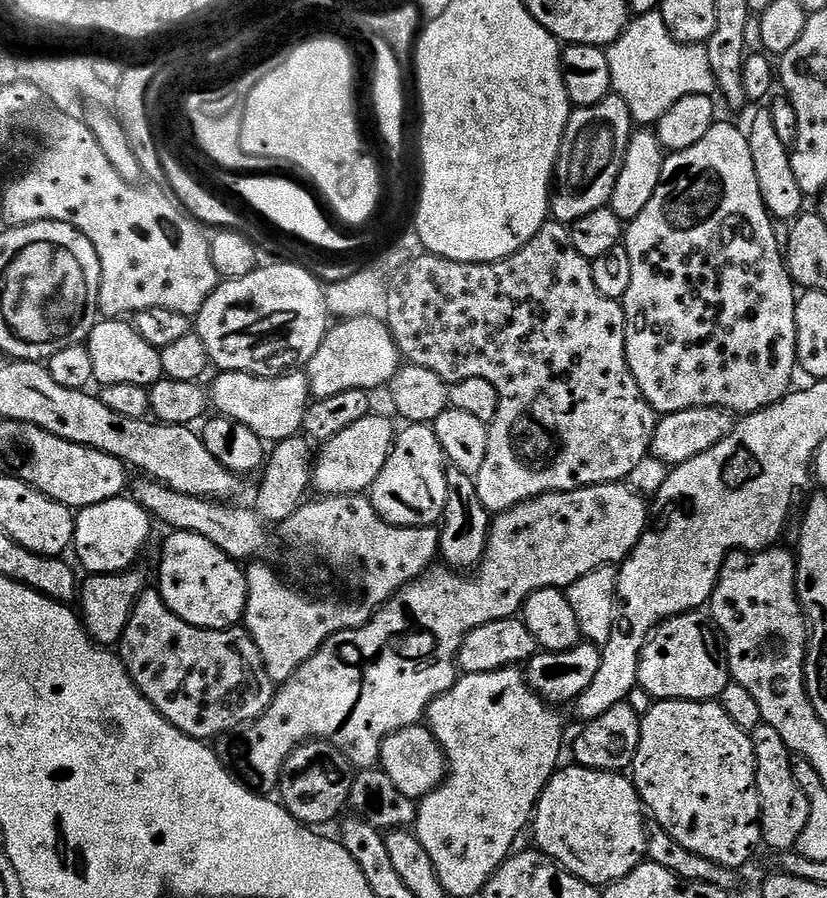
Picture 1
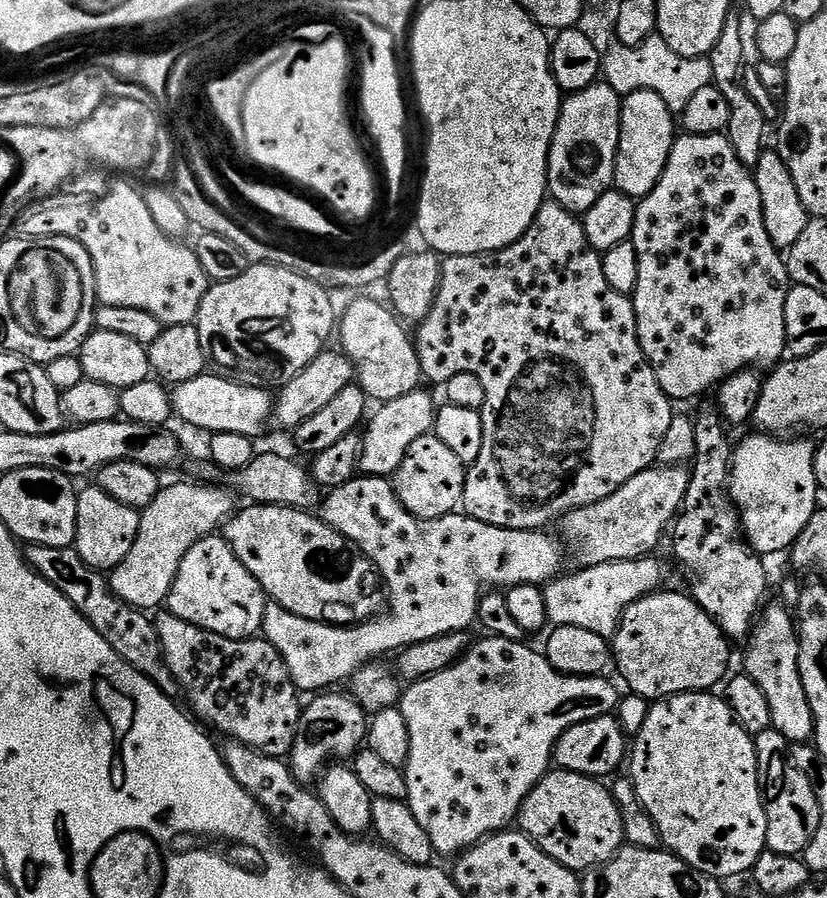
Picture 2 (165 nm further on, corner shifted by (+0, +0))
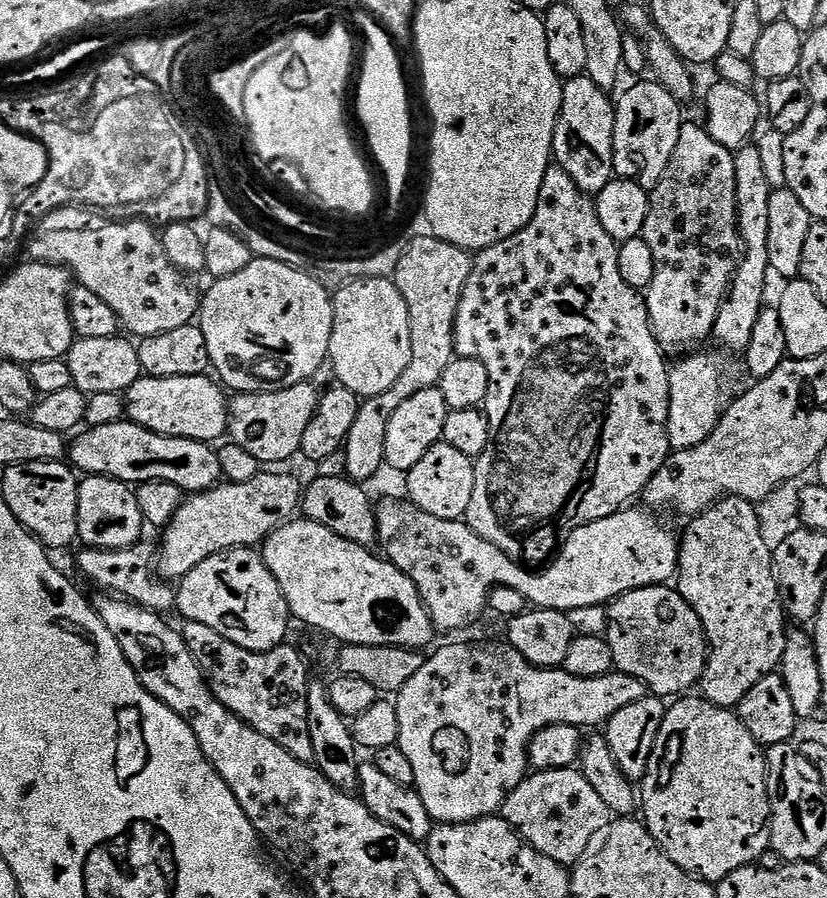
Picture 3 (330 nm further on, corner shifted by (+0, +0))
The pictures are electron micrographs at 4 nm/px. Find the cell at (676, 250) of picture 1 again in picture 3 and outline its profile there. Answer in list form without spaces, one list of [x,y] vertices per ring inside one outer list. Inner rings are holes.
[[[685,122],[678,134],[678,146],[674,146],[674,154],[670,154],[670,162],[658,186],[651,189],[648,197],[648,213],[642,238],[654,254],[654,278],[646,290],[646,303],[652,329],[665,357],[683,357],[699,349],[703,345],[700,343],[712,336],[720,303],[736,272],[736,261],[741,255],[742,245],[736,225],[735,161],[733,152],[710,138],[707,127],[700,125],[699,128],[692,122]]]

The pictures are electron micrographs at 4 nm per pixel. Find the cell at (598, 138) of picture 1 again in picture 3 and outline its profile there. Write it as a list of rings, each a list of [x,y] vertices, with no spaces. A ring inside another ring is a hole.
[[[587,75],[564,80],[562,106],[554,130],[552,155],[555,163],[580,189],[589,194],[603,190],[616,176],[614,170],[614,118],[616,105],[607,91],[600,89]]]

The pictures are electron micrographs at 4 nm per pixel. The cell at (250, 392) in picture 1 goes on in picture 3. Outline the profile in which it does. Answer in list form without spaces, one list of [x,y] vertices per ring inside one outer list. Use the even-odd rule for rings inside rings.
[[[208,374],[194,378],[154,378],[141,375],[140,380],[123,393],[125,417],[163,436],[219,441],[219,436],[223,437],[228,430],[230,400],[227,395],[224,397],[225,389],[219,383],[216,385],[210,377]]]

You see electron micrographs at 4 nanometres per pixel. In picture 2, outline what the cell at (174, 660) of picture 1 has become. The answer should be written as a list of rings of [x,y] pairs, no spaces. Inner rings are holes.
[[[164,610],[159,615],[155,617],[156,632],[160,636],[160,645],[164,651],[164,663],[176,679],[179,691],[184,691],[189,704],[187,707],[194,713],[195,719],[203,722],[209,729],[217,728],[221,737],[242,742],[256,752],[264,752],[267,756],[277,758],[291,757],[302,723],[302,696],[290,678],[290,670],[286,668],[282,654],[274,650],[272,643],[263,638],[222,638],[222,634],[202,630],[178,618],[173,612]]]

